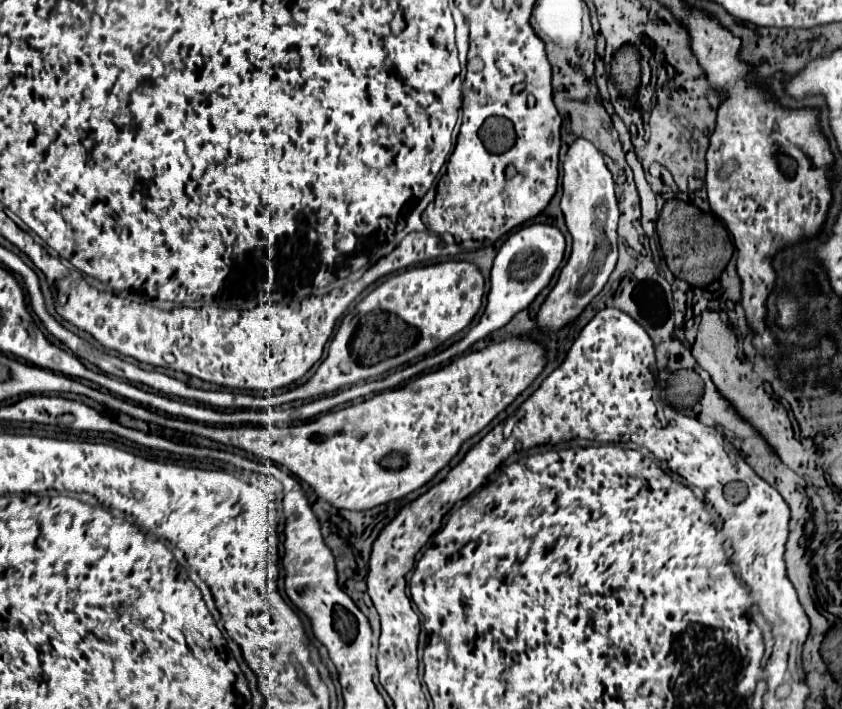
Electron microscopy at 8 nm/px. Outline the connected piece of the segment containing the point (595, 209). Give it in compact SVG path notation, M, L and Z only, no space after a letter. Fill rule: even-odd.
M576 139L566 153L564 193L560 207L574 243L568 263L562 267L554 289L540 307L538 325L544 331L556 331L564 327L570 319L578 317L584 311L584 307L602 291L618 259L618 247L616 247L618 203L614 197L612 173L608 171L602 153L586 139Z

